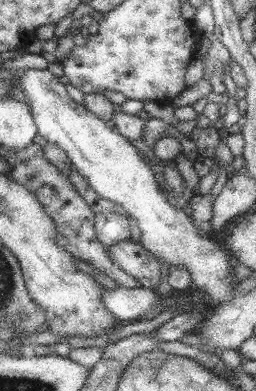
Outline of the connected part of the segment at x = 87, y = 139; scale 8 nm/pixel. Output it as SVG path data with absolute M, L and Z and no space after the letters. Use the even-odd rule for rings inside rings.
M25 69L17 72L17 78L29 102L36 134L43 137L46 143L62 149L72 167L77 169L81 177L85 177L89 187L101 199L113 201L126 215L135 219L141 233L141 247L161 264L169 265L169 269L183 269L190 276L190 289L204 298L208 308L213 309L231 299L240 281L234 277L227 253L211 240L209 234L199 234L182 208L177 209L169 203L159 188L161 181L157 171L141 160L130 140L108 127L83 104L73 102L59 78L46 69Z

